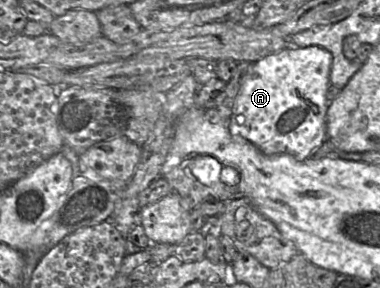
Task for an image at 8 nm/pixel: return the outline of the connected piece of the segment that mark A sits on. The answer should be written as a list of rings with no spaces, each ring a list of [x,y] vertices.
[[[292,44],[253,63],[228,121],[230,134],[245,139],[265,155],[289,154],[299,161],[310,158],[327,138],[326,91],[331,64],[328,50]]]

